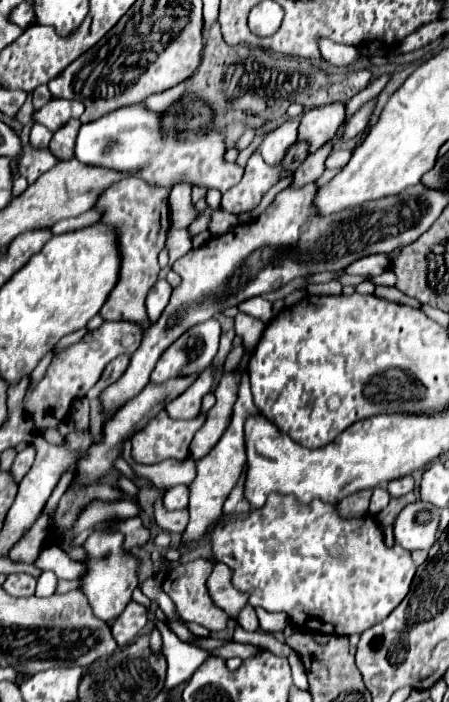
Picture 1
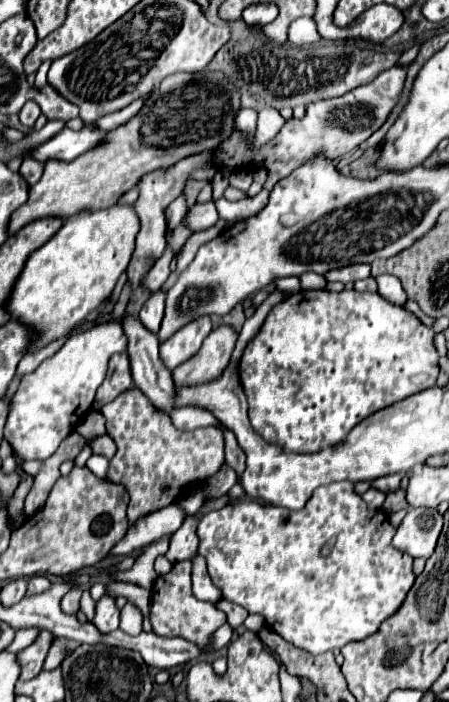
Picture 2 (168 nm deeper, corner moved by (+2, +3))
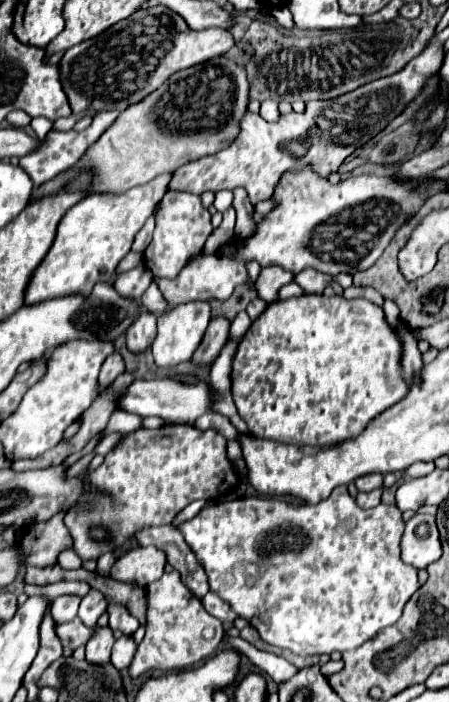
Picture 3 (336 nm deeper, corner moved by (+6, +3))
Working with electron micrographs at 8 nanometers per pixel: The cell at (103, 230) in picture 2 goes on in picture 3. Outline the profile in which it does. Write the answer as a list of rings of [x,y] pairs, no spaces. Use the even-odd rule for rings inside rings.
[[[160,175],[144,187],[134,187],[122,195],[94,193],[78,201],[60,221],[50,251],[34,269],[26,287],[24,303],[34,305],[68,295],[88,297],[96,283],[108,283],[114,277],[118,263],[130,251],[136,233],[166,193],[170,177],[172,175]]]

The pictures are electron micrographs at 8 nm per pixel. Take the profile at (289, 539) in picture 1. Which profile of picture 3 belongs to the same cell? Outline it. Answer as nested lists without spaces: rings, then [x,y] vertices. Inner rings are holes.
[[[336,487],[330,497],[322,499],[316,507],[314,505],[292,505],[280,497],[262,497],[262,495],[246,495],[234,501],[222,501],[222,503],[214,503],[208,509],[204,507],[194,519],[178,525],[178,529],[182,531],[186,543],[190,545],[190,549],[194,551],[194,555],[198,555],[198,559],[204,565],[204,571],[208,575],[208,583],[210,583],[210,591],[214,591],[218,597],[222,597],[226,603],[230,603],[230,607],[244,619],[250,621],[252,627],[258,629],[260,637],[280,649],[288,649],[296,655],[322,655],[322,653],[332,653],[332,651],[348,651],[348,649],[358,649],[364,641],[368,641],[370,637],[374,637],[380,629],[396,623],[402,615],[404,605],[408,603],[408,599],[412,597],[412,593],[420,587],[418,577],[414,567],[406,565],[400,559],[400,537],[404,531],[404,521],[402,521],[402,513],[396,505],[384,505],[380,503],[374,509],[368,509],[366,513],[358,509],[358,505],[354,503],[354,499],[350,497],[348,489]]]

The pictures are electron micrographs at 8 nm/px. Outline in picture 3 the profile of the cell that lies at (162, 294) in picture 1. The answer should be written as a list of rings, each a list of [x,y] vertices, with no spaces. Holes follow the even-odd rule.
[[[142,311],[142,315],[138,315],[138,319],[126,331],[126,345],[134,353],[144,351],[148,345],[152,345],[154,335],[156,335],[156,315],[150,311]]]

